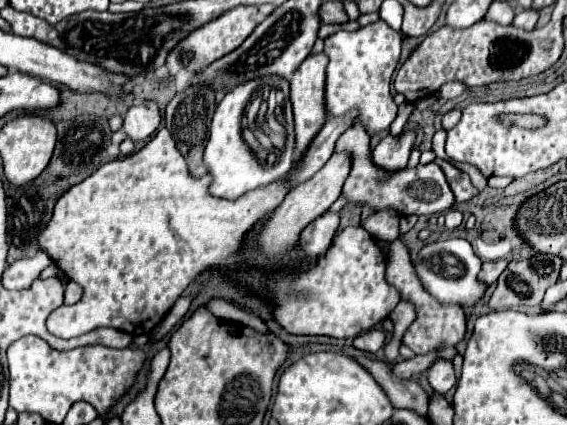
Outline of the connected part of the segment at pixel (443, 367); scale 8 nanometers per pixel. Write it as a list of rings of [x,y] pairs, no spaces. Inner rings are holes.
[[[435,362],[427,374],[429,386],[437,394],[445,394],[455,386],[455,374],[453,374],[453,364],[451,362]]]

